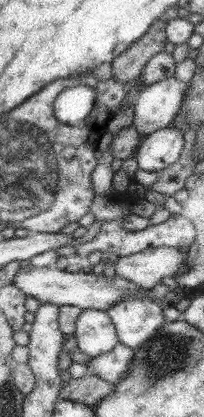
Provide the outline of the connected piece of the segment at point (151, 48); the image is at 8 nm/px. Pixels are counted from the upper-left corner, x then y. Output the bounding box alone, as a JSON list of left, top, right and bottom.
[110,17,166,84]

